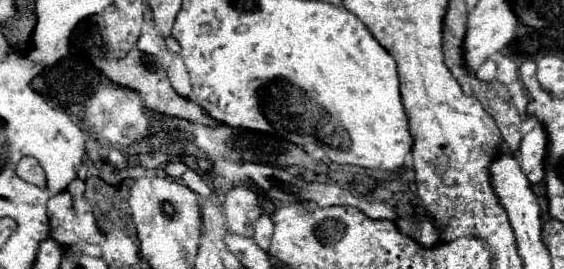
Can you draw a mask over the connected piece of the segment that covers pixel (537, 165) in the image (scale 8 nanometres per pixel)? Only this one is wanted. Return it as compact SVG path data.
M533 125L521 139L517 157L521 161L521 169L527 175L527 179L535 185L543 179L541 171L541 157L545 153L545 133L539 125Z

